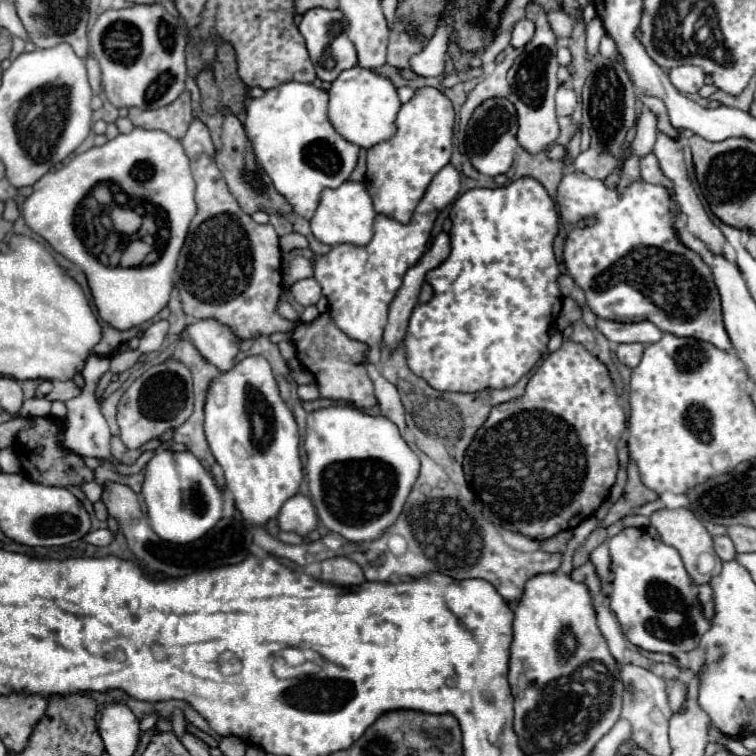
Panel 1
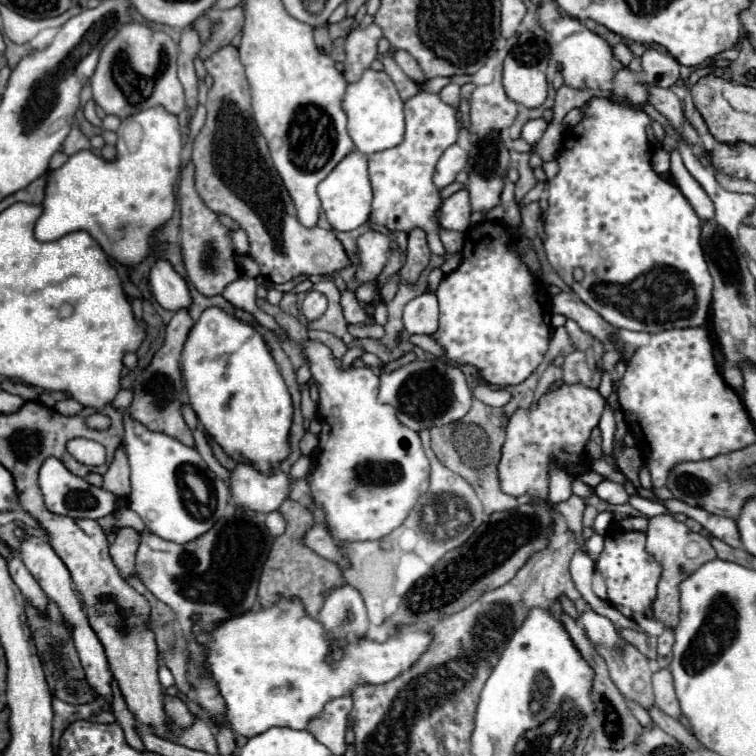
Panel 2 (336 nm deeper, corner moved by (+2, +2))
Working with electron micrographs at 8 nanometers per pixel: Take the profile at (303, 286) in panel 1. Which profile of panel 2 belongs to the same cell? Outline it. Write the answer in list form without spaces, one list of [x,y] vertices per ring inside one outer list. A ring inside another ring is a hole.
[[[308,291],[306,297],[304,297],[304,301],[302,301],[300,311],[302,311],[302,315],[308,321],[314,321],[314,319],[318,319],[326,311],[326,305],[328,305],[328,301],[326,301],[326,297],[322,293]]]

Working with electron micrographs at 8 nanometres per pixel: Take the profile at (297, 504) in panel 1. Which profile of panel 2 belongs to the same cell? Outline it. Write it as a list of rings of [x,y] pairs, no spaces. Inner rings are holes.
[[[236,465],[230,473],[232,479],[232,505],[242,505],[246,509],[254,509],[258,513],[278,511],[284,499],[292,493],[292,481],[280,469],[274,469],[272,475],[258,473],[252,465]]]

